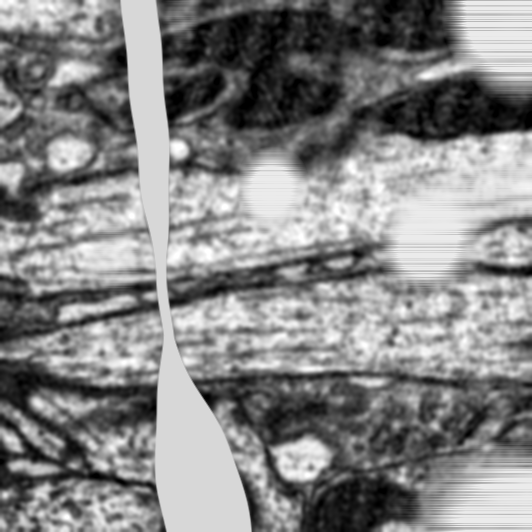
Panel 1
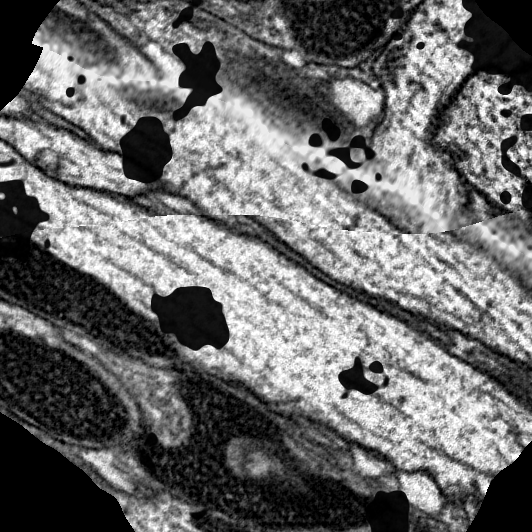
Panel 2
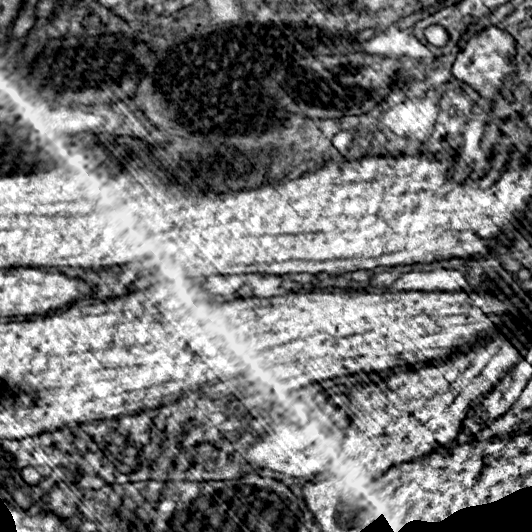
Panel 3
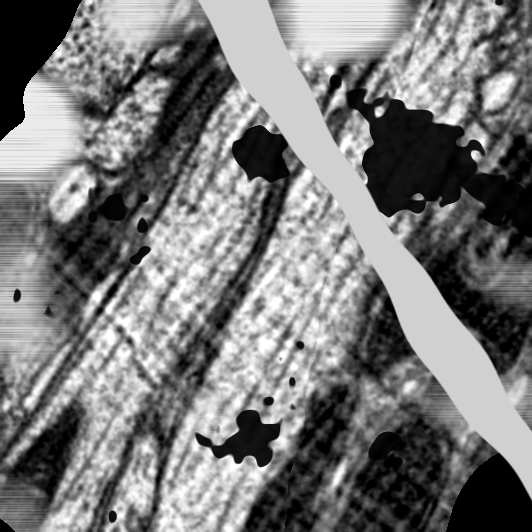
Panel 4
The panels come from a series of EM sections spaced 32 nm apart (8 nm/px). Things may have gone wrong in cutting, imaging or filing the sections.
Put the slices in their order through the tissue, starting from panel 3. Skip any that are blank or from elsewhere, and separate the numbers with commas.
3, 1, 4, 2

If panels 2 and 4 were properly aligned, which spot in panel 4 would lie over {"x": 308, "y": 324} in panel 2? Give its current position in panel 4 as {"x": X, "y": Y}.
{"x": 302, "y": 273}

